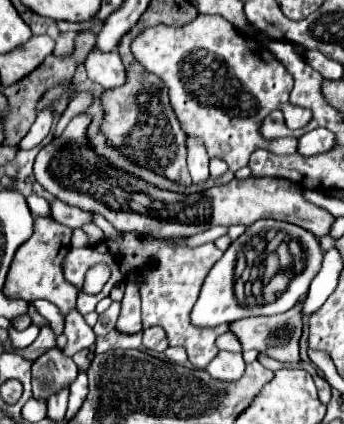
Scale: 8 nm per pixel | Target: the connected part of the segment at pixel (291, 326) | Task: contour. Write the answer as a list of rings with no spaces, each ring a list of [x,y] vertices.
[[[305,299],[297,301],[295,307],[291,307],[287,313],[283,315],[273,315],[273,317],[247,317],[247,319],[239,319],[231,323],[231,331],[239,337],[243,351],[255,349],[259,353],[265,353],[281,363],[299,363],[299,339],[303,333],[303,305]]]

